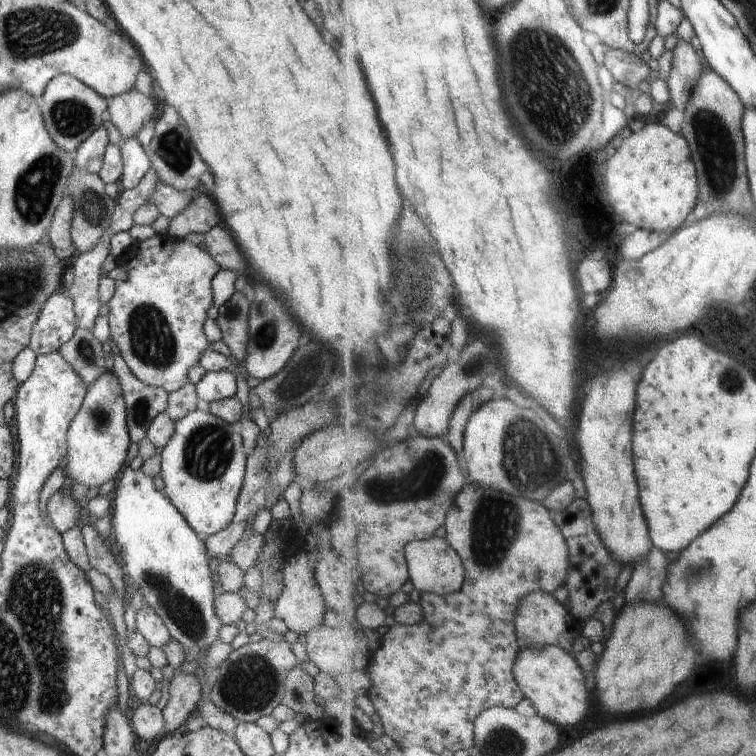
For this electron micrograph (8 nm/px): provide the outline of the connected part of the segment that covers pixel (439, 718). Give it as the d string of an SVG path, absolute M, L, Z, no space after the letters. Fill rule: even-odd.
M468 480L466 488L464 488L463 492L460 492L456 500L457 502L453 504L451 512L448 514L446 539L464 560L467 569L467 580L464 587L460 592L454 592L449 596L435 595L432 592L424 593L420 603L426 610L426 620L420 625L413 626L396 621L394 626L384 631L380 646L375 651L367 654L363 663L363 673L360 678L365 699L363 711L375 728L391 736L402 750L412 747L426 747L442 754L446 750L458 752L458 750L468 750L469 748L472 752L477 741L475 734L476 720L479 720L479 717L485 711L493 707L503 706L508 709L515 709L524 700L525 695L518 683L516 674L516 664L522 652L516 626L516 616L518 616L520 604L532 592L544 590L544 592L554 594L558 588L566 586L568 576L570 576L570 568L574 567L567 537L560 530L559 525L556 524L553 513L543 503L508 494L508 492L498 490L498 488L482 488L480 484L470 480Z

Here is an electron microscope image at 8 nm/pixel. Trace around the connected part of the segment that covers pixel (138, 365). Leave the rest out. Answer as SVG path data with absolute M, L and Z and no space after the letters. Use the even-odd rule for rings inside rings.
M155 235L142 241L133 242L133 246L116 265L122 266L128 274L124 282L116 281L116 292L107 303L111 340L116 342L120 355L128 369L138 380L149 386L164 388L169 394L180 390L189 383L188 374L200 356L209 348L204 335L204 322L208 320L207 311L212 306L213 294L211 282L221 267L196 244L177 240L169 235Z

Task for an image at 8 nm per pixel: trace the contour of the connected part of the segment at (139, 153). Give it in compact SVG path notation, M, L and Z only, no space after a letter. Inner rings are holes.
M137 134L122 140L119 144L123 159L123 174L118 183L120 191L134 189L151 168L149 154L143 149Z

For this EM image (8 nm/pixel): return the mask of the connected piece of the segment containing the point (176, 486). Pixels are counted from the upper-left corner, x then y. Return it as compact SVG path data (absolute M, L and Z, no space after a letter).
M194 410L188 412L182 420L174 424L174 434L168 444L162 448L160 476L166 485L165 496L169 502L180 512L186 523L194 533L202 539L210 537L220 530L224 530L232 522L236 512L237 499L245 478L245 448L238 425L224 422L210 413Z

